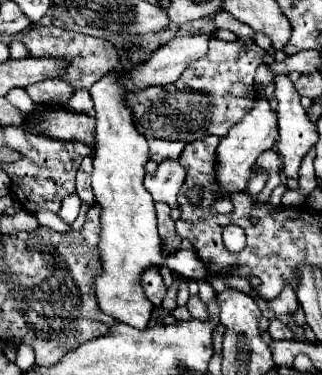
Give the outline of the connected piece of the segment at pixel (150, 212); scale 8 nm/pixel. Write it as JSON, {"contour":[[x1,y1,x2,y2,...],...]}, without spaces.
{"contour":[[113,71,93,83,89,95,95,103,95,113,101,113,101,123,97,123,97,127,111,127,97,129,93,157,93,193,97,205,101,207,99,259,103,267,101,275,95,279,95,295,99,309,105,315,125,325,133,325,135,329,145,329,153,313,153,303,143,291,141,273,163,263,155,205,143,187,143,165,149,159,149,147,145,137,141,137,133,125,131,109,123,101,125,91,117,83]]}

